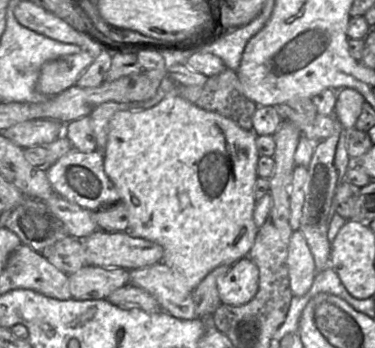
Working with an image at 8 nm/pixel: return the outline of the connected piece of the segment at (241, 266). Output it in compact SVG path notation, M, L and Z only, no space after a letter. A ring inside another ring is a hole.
M248 256L238 260L225 275L217 278L221 302L231 306L240 306L252 300L258 284L258 268Z

